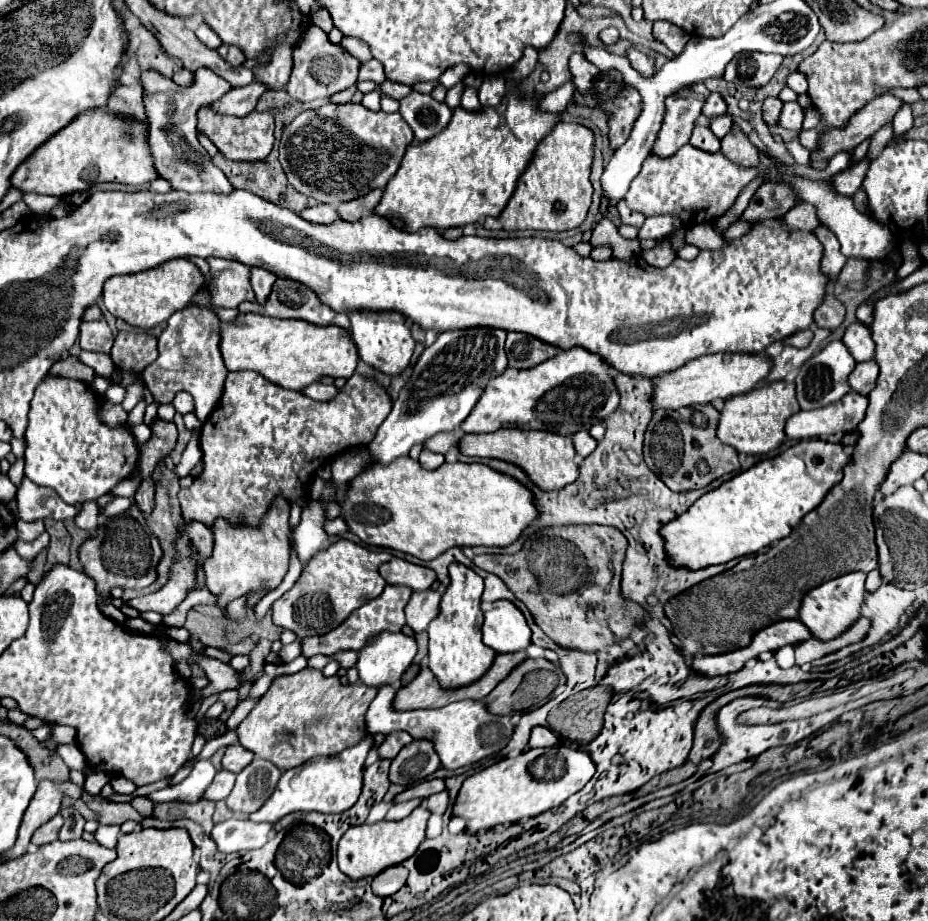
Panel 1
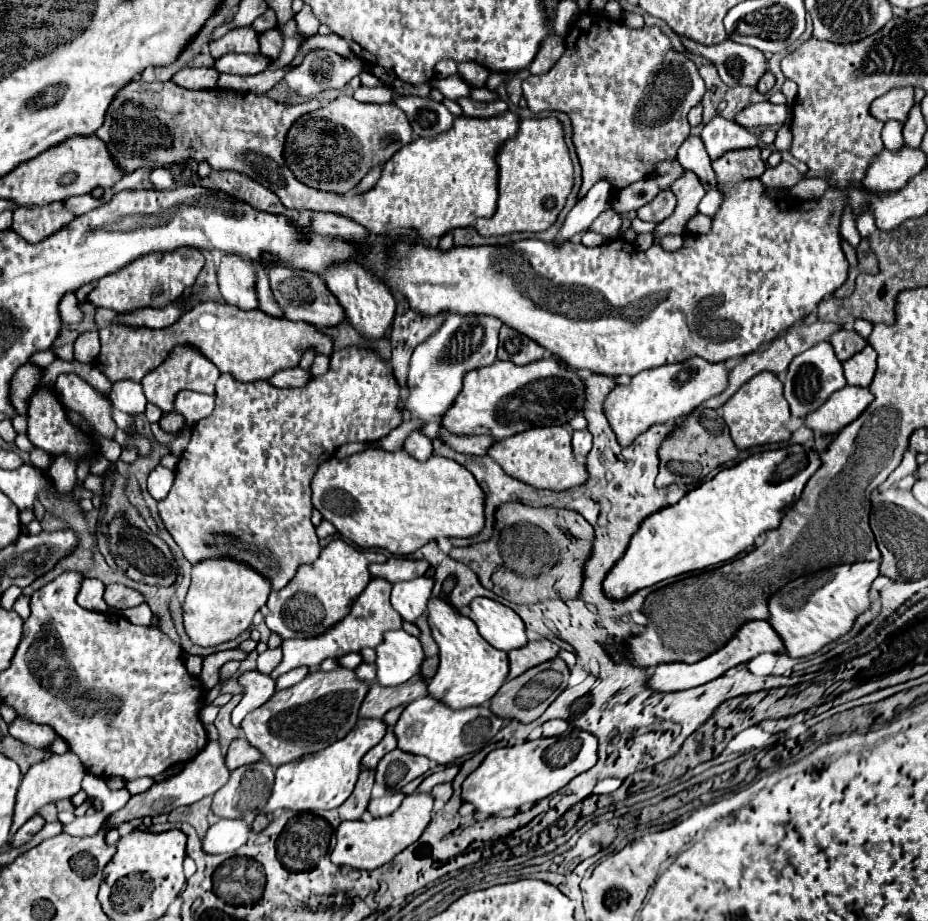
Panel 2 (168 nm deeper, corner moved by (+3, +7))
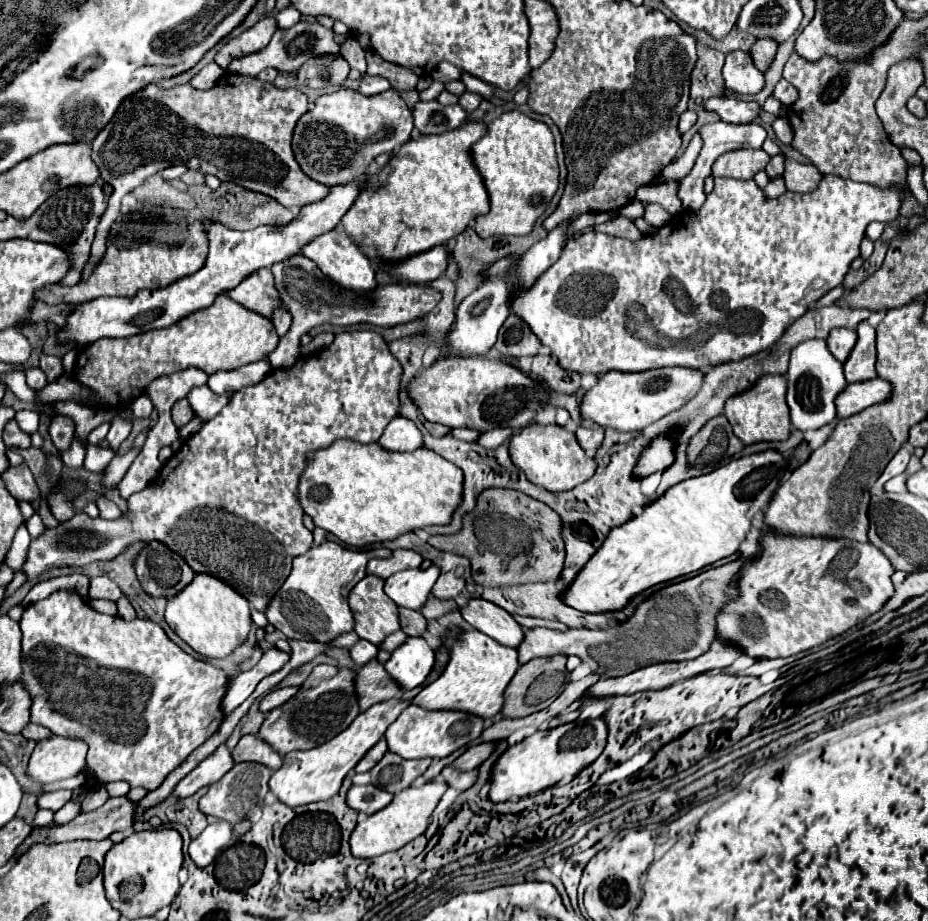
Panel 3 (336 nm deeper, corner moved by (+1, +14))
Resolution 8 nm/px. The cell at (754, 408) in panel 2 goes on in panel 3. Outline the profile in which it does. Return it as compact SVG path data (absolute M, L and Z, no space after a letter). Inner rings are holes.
M764 376L754 388L740 396L732 396L724 406L724 416L732 424L734 434L744 444L756 442L780 442L790 436L790 412L786 406L786 378Z

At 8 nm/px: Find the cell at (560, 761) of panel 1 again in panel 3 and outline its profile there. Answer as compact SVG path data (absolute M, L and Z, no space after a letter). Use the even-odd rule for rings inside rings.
M602 718L598 720L574 720L552 730L538 730L522 742L510 746L492 768L492 802L520 800L528 794L552 788L558 782L572 780L580 770L590 766L604 750L608 726Z

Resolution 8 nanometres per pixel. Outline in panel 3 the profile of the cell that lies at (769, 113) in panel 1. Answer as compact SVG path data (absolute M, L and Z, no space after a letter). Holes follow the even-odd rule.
M758 38L758 40L752 44L750 56L752 56L754 66L756 66L760 72L766 72L766 70L768 70L768 66L770 66L772 60L774 60L776 48L778 48L778 44L774 44L774 40L770 40L770 38Z

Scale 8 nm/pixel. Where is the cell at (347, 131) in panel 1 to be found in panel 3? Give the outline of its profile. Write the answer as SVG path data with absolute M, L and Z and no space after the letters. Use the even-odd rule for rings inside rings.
M340 88L334 94L316 98L310 110L298 120L292 148L296 162L306 176L324 186L336 186L364 176L376 156L394 152L406 144L412 128L412 112L396 90L386 90L376 96L362 96L358 90Z

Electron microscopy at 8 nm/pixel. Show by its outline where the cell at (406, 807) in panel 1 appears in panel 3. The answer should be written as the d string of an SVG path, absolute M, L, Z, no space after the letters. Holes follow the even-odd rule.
M372 784L366 786L352 786L346 794L346 804L352 810L364 812L364 814L374 814L378 810L382 810L388 802L392 800L392 796Z

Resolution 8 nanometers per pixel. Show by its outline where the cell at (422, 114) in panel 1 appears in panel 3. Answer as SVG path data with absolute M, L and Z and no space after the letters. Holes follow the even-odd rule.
M438 100L418 102L412 116L420 134L446 134L460 128L468 120L468 112L460 104L444 106Z

